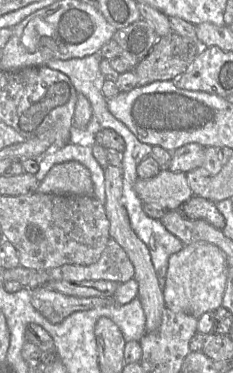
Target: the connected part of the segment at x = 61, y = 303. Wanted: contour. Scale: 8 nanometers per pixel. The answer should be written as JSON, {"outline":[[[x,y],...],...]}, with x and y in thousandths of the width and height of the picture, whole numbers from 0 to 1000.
{"outline":[[[172,767],[137,777],[142,823],[210,863],[245,869],[330,834],[481,820],[502,812],[481,796],[318,796]]]}

